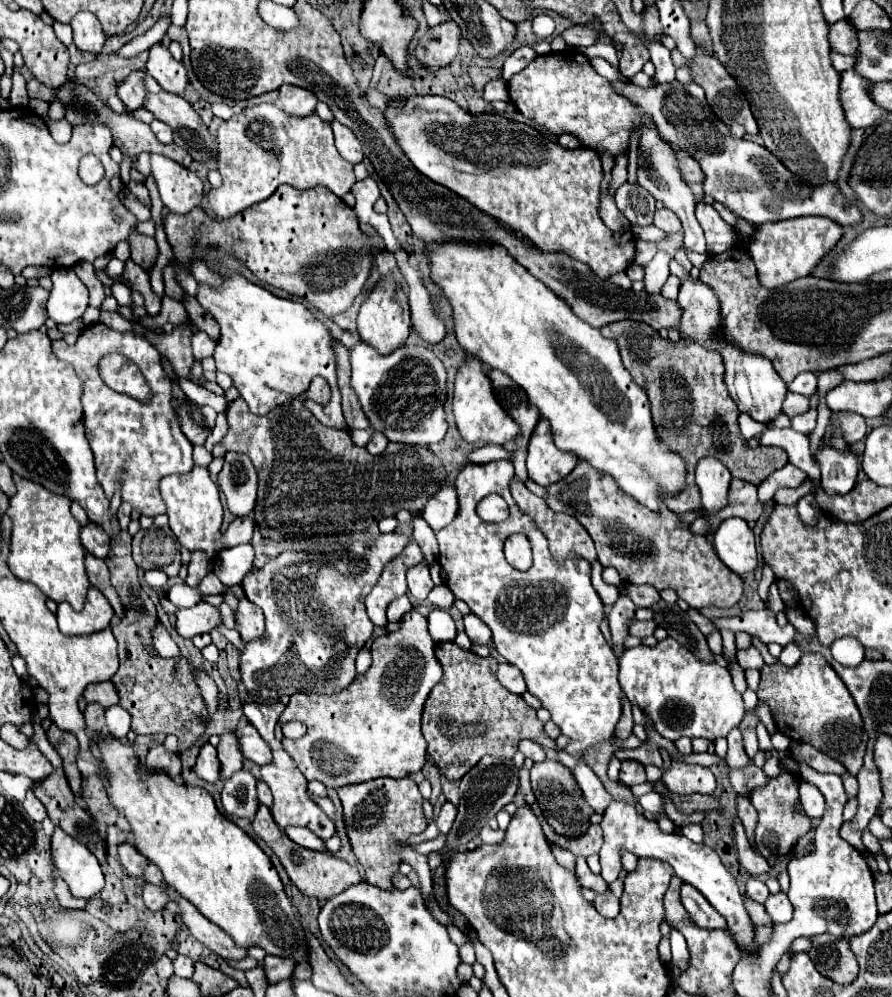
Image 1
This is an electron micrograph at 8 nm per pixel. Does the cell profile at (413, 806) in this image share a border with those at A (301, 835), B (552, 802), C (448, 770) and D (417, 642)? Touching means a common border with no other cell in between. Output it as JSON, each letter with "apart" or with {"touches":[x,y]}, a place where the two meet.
{"A":"apart","B":"apart","C":"apart","D":{"touches":[371,779]}}

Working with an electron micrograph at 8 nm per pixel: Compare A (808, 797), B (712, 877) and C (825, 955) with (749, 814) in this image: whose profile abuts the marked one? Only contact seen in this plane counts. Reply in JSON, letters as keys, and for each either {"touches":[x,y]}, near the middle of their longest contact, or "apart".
{"A":"apart","B":"apart","C":"apart"}

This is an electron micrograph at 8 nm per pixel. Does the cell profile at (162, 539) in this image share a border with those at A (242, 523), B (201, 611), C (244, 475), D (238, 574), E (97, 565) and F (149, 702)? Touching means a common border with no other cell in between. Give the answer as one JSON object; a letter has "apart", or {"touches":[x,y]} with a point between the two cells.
{"A":"apart","B":"apart","C":"apart","D":"apart","E":"apart","F":{"touches":[132,554]}}

